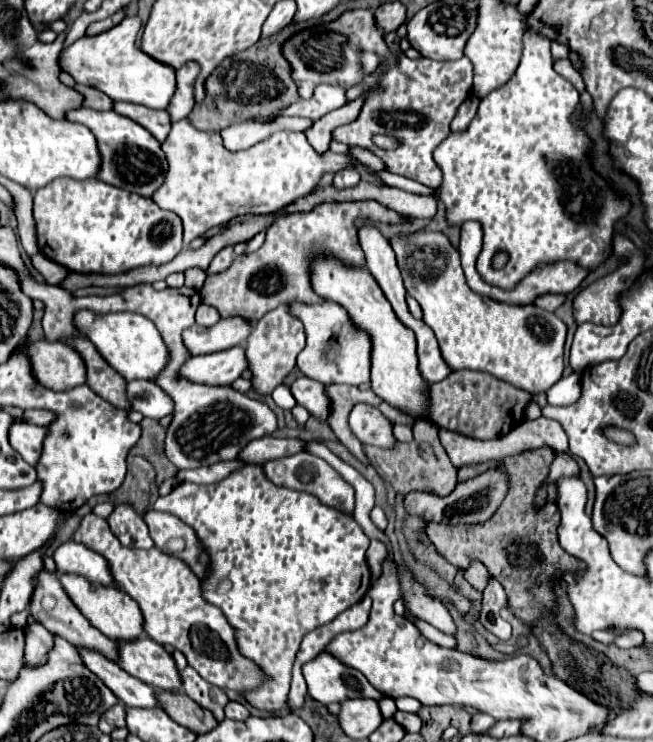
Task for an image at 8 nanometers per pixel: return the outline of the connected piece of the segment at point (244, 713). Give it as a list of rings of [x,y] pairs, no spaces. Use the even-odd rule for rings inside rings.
[[[230,701],[230,703],[226,705],[226,717],[228,717],[228,719],[244,721],[248,715],[250,715],[248,709],[246,709],[242,703],[238,703],[238,701]]]

